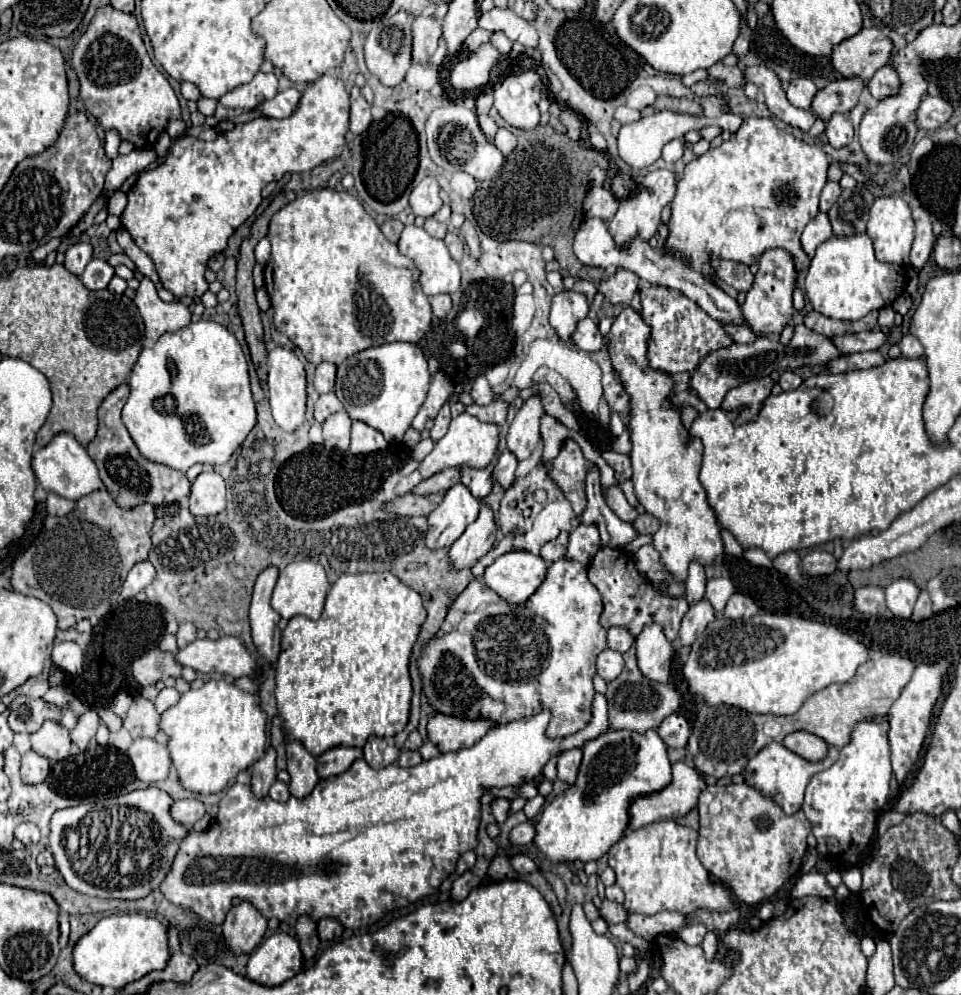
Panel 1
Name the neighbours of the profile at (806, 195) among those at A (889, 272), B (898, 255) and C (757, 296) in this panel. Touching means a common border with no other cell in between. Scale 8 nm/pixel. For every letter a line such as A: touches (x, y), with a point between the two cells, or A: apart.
A: touches (808, 267)
B: apart
C: touches (787, 251)

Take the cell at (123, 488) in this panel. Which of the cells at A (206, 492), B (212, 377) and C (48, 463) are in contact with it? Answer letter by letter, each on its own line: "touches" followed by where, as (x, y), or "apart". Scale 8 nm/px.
A: touches (190, 489)
B: touches (135, 442)
C: touches (95, 465)

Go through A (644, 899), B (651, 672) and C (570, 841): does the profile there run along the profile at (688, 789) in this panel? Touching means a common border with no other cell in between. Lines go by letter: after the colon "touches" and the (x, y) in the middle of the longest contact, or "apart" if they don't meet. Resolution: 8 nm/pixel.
A: touches (653, 822)
B: apart
C: touches (649, 795)

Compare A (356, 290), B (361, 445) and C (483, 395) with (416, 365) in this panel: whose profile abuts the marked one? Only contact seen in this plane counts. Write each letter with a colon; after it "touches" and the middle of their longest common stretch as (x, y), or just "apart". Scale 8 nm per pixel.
A: touches (375, 346)
B: touches (373, 429)
C: apart

